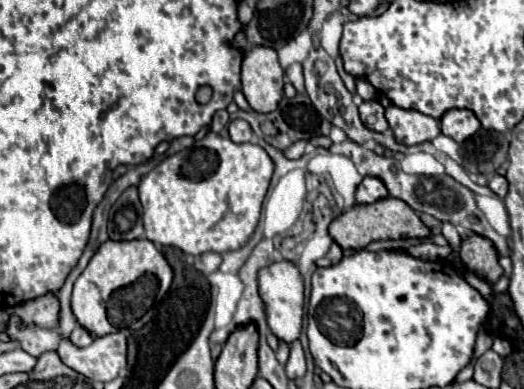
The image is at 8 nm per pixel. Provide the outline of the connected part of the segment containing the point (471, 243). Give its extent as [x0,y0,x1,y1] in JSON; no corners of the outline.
[459,235,503,285]

